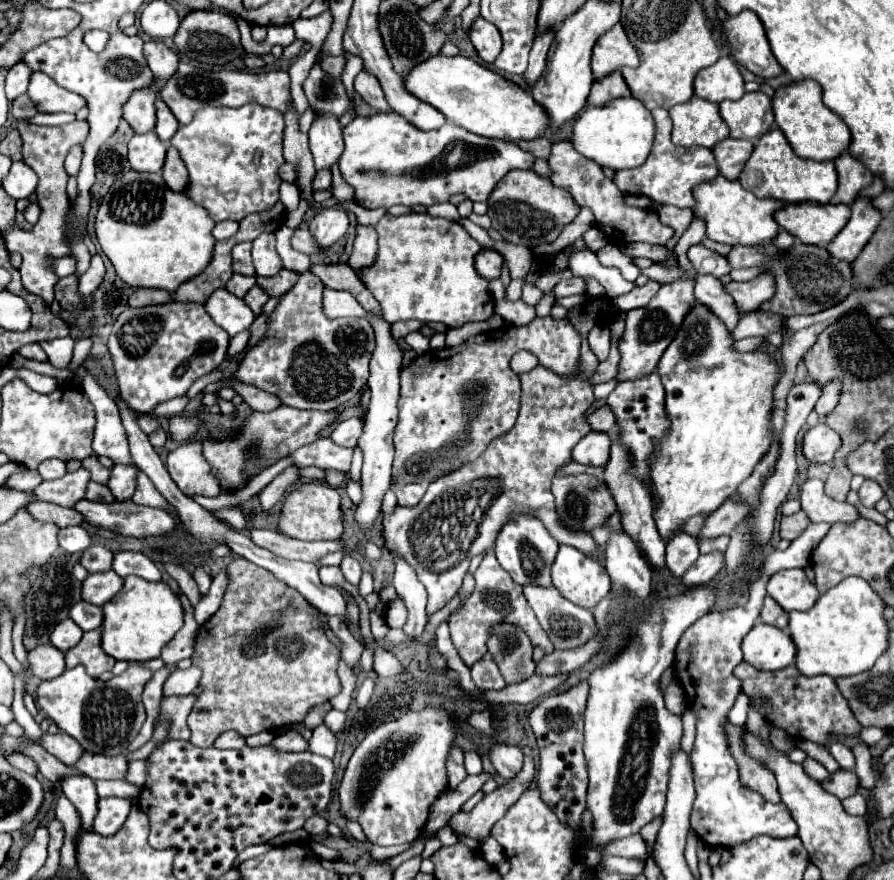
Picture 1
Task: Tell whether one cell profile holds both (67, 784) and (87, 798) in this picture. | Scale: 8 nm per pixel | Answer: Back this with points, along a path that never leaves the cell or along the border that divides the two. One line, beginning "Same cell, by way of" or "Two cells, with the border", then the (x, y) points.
Same cell, by way of (81, 797)

